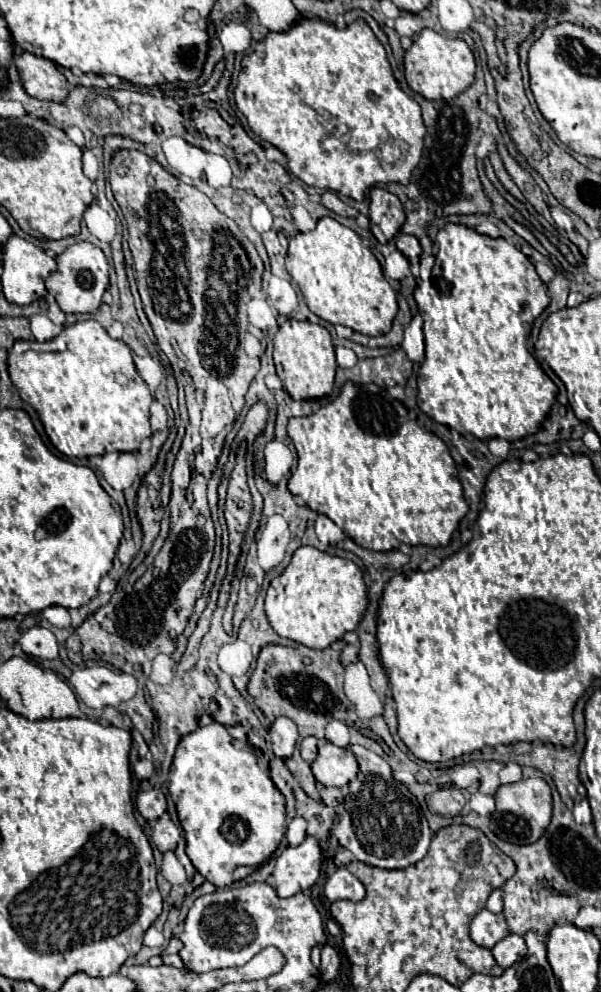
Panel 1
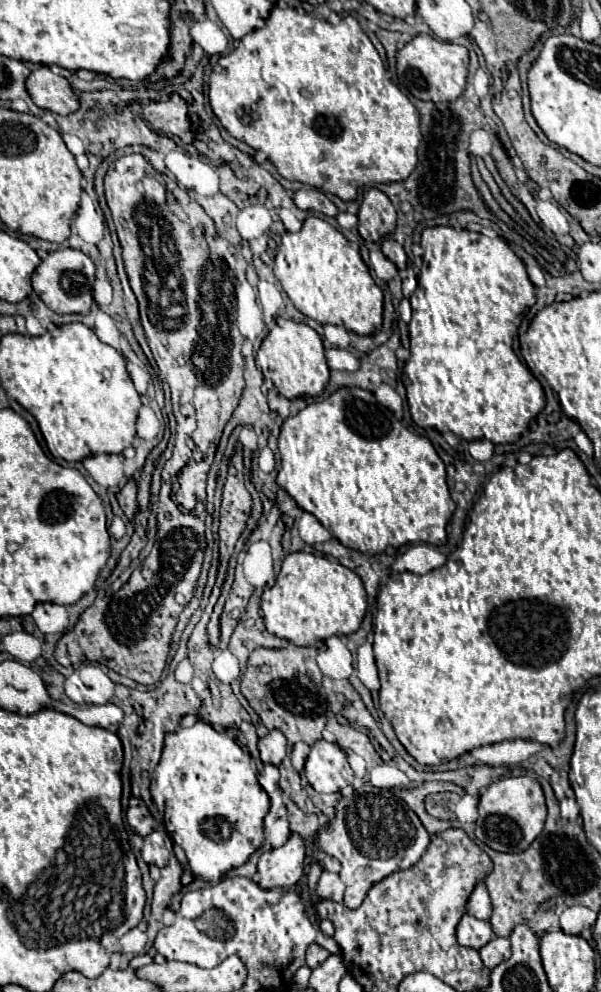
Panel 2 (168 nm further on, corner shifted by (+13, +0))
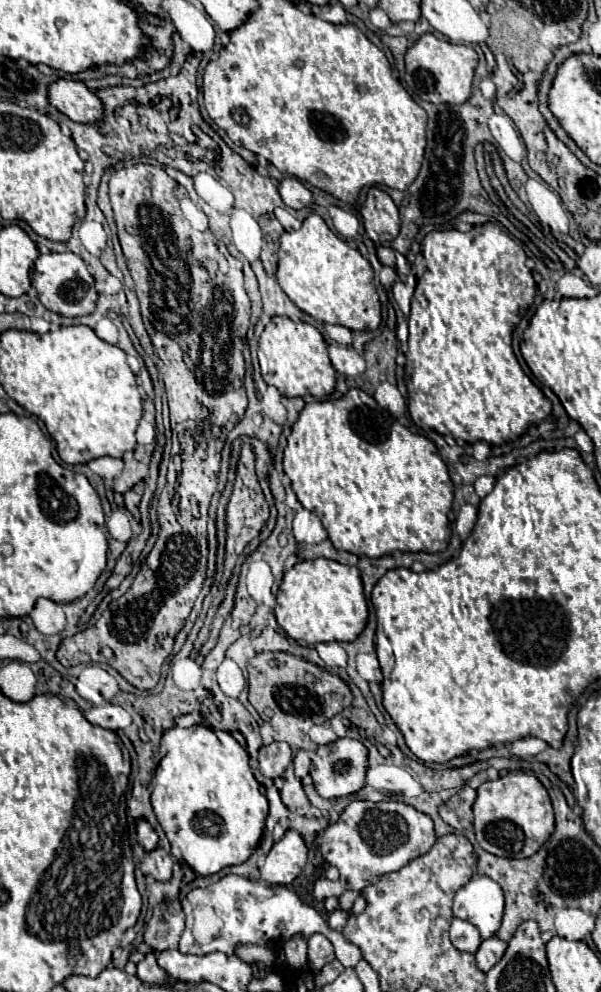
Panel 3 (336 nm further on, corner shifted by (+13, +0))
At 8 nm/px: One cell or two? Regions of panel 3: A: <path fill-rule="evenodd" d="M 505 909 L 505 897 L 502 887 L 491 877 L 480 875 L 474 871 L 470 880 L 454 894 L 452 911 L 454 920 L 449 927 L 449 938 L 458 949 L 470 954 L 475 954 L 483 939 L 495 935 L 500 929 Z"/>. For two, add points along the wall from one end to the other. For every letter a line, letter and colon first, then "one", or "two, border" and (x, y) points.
A: two, border (454, 918), (461, 918), (469, 922), (478, 931), (482, 939)

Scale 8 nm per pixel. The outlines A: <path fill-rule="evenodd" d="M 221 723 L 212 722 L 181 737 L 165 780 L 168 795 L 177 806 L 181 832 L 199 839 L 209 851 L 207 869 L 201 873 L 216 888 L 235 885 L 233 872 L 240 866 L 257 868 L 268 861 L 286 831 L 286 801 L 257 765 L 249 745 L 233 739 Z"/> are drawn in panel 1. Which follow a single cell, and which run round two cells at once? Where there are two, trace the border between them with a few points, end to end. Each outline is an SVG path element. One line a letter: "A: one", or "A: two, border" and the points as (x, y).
A: one

